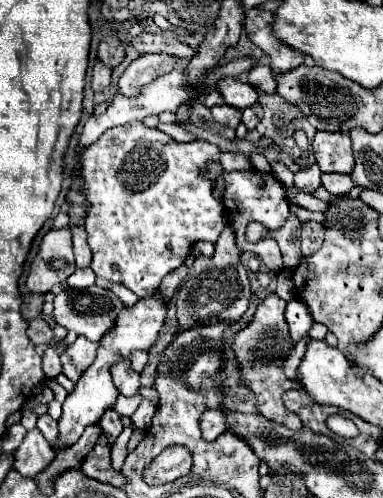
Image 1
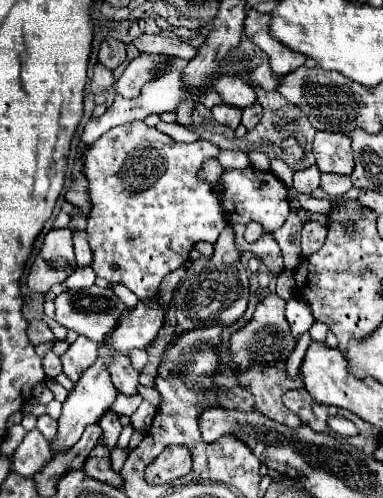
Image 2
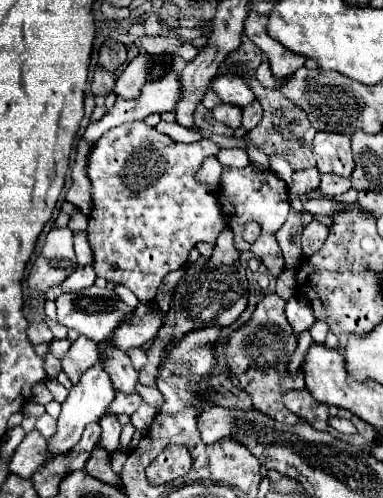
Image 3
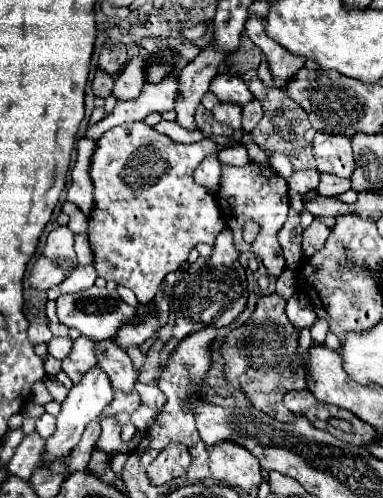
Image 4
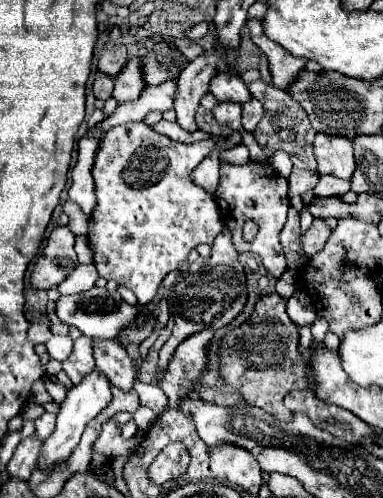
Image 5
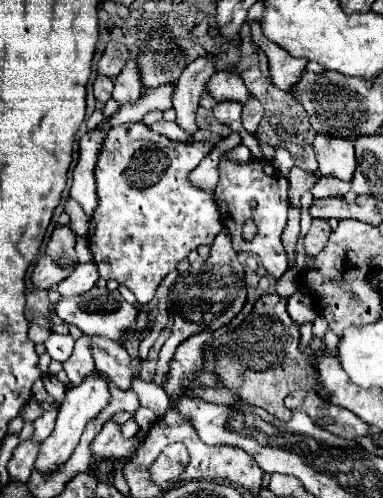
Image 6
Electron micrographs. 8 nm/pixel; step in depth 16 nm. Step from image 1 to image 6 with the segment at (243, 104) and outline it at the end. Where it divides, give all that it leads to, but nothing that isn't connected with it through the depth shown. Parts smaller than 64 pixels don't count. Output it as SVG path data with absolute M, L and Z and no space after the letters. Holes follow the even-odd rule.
M216 70L216 74L210 78L208 94L212 94L218 102L234 100L244 104L250 98L244 80L238 74L226 72L226 70Z

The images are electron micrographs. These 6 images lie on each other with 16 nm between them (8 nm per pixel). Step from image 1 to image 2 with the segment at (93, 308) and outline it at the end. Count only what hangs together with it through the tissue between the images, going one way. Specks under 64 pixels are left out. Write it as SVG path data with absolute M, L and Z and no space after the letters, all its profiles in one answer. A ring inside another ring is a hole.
M90 286L78 292L60 292L54 298L54 304L56 304L56 312L54 312L56 322L68 330L74 330L76 334L86 336L92 342L104 340L104 336L112 332L112 328L116 326L120 312L126 310L126 306L120 302L120 298L110 288L98 288L98 286Z

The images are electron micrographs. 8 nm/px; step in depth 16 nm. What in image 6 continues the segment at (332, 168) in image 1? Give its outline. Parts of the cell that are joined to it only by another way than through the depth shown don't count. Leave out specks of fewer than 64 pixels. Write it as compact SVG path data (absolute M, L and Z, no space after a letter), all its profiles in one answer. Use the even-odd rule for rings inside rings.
M316 134L314 154L318 160L318 172L326 176L336 176L340 180L352 178L356 160L354 160L354 148L350 140Z

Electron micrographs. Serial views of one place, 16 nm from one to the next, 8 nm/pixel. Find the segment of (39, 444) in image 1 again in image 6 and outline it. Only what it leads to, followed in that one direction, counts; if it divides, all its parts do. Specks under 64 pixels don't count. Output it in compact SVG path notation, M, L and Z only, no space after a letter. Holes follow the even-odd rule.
M28 438L18 444L18 448L14 450L14 456L8 462L10 480L26 482L30 478L34 470L34 462L38 458L38 450L40 450L40 442L34 438Z

